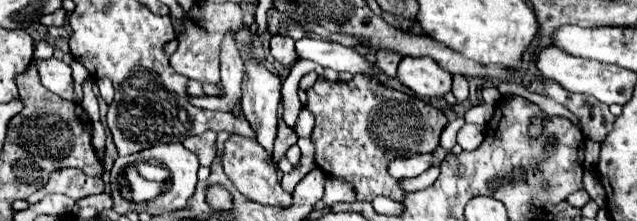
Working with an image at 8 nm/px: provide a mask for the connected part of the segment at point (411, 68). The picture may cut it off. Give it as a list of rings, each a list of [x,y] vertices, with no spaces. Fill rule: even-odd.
[[[403,57],[397,67],[397,79],[419,97],[443,97],[451,91],[451,73],[445,73],[429,57]]]

